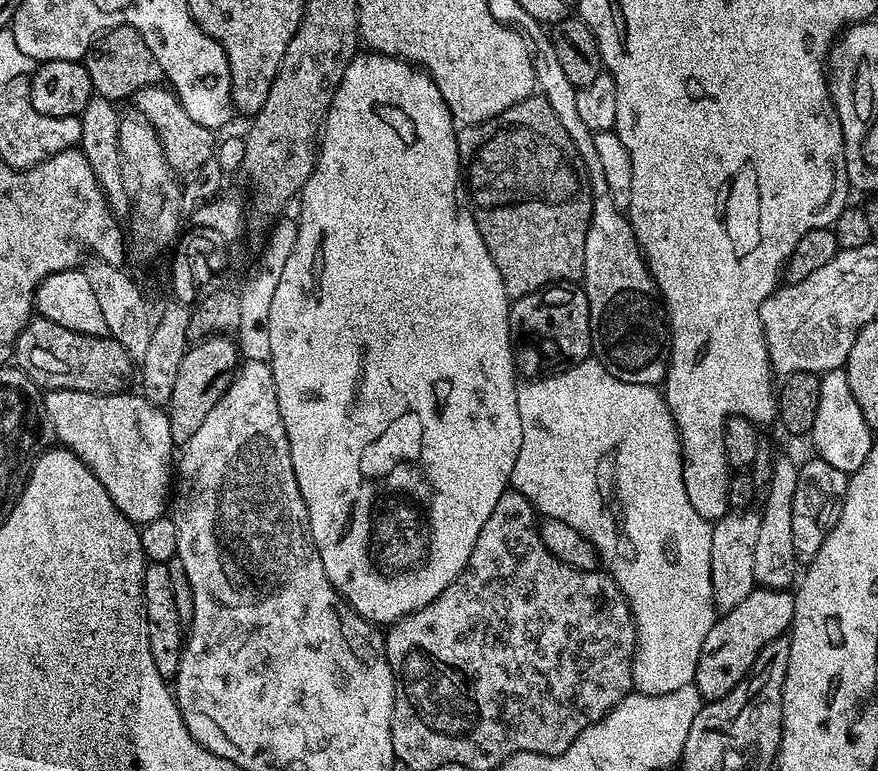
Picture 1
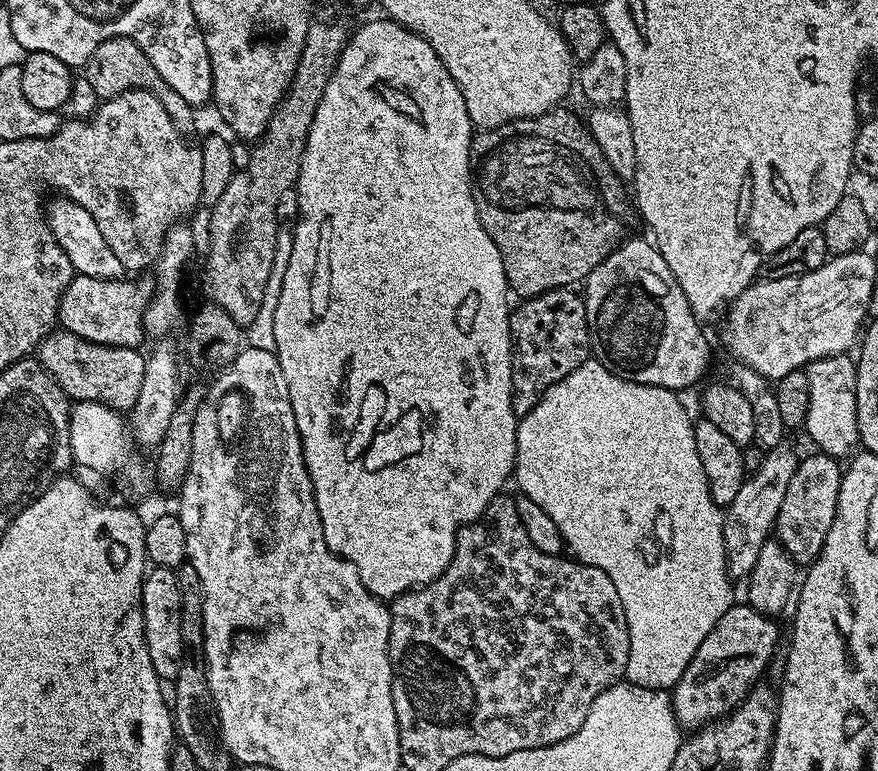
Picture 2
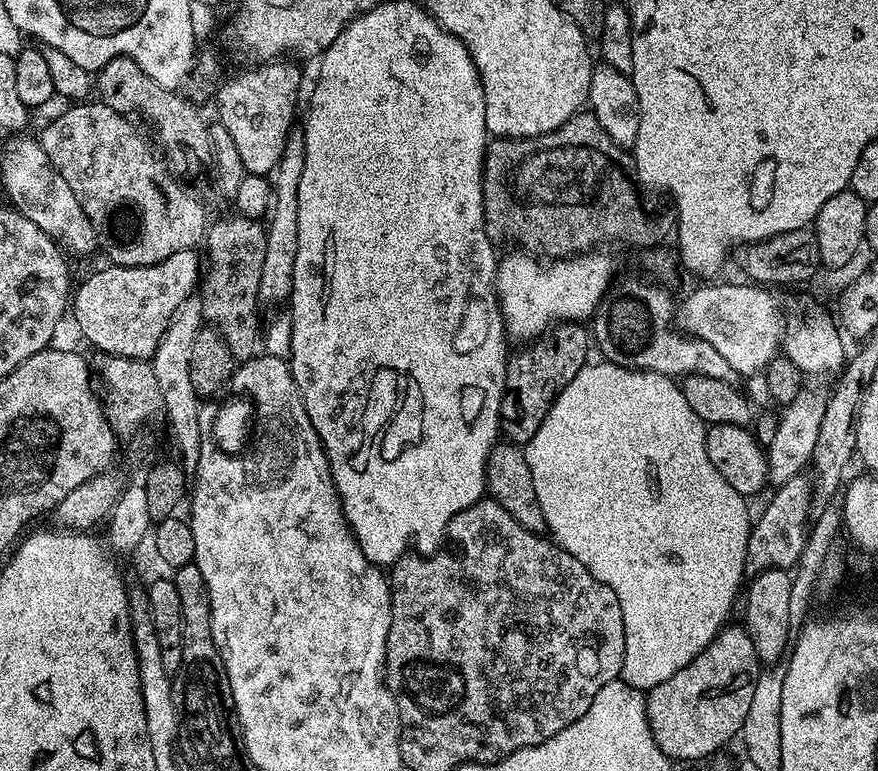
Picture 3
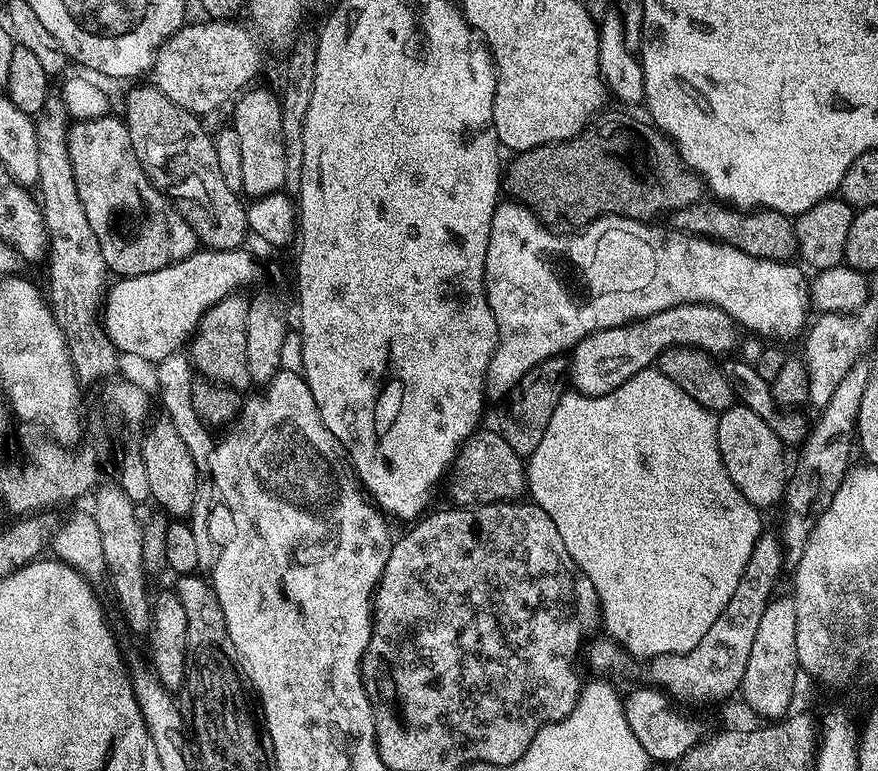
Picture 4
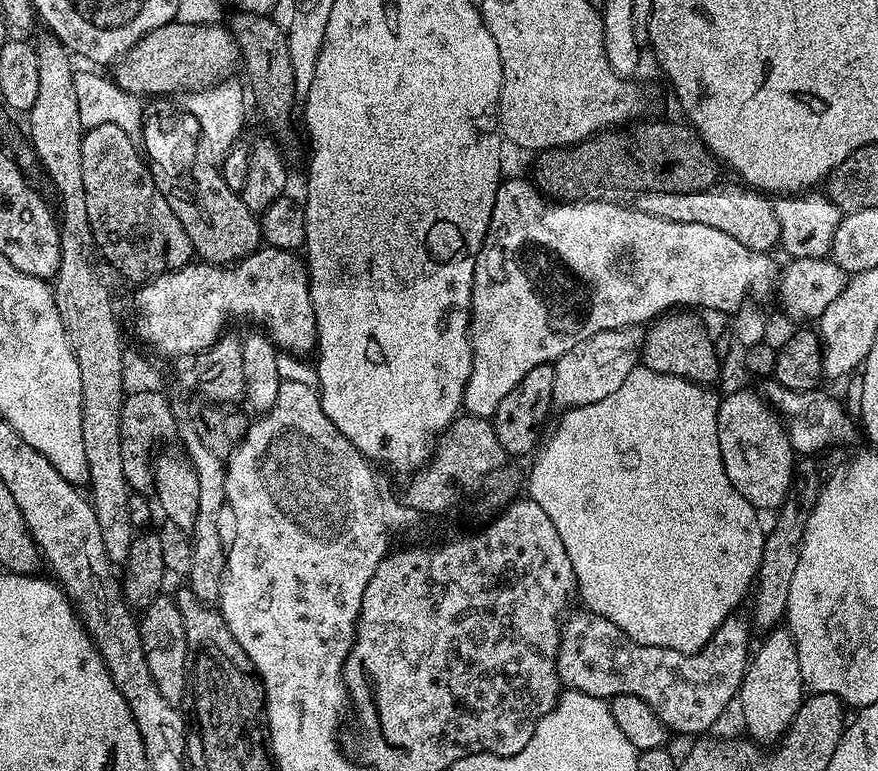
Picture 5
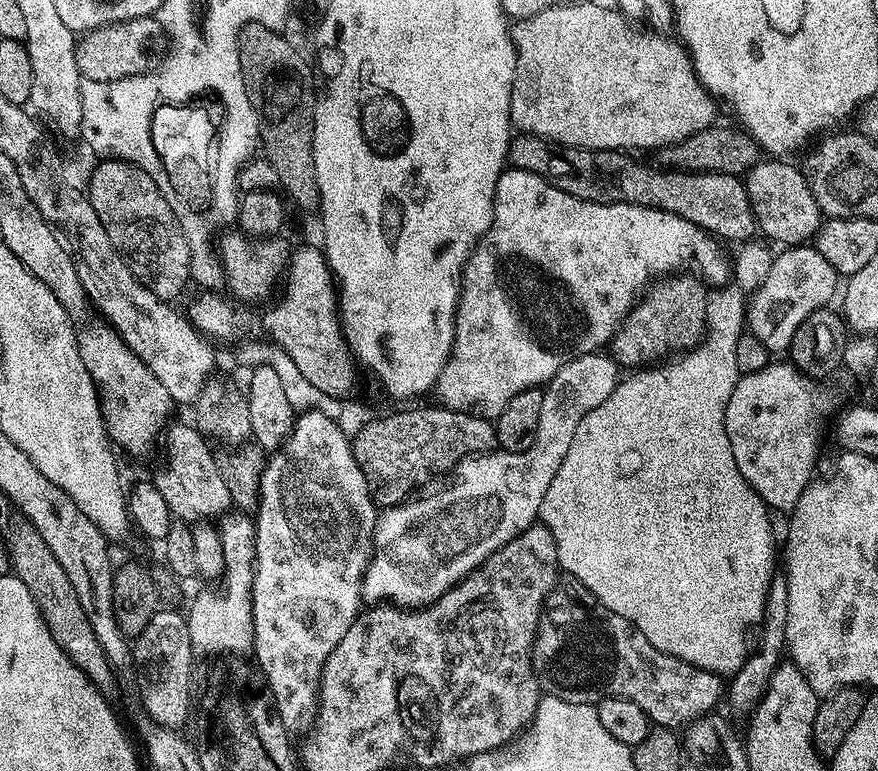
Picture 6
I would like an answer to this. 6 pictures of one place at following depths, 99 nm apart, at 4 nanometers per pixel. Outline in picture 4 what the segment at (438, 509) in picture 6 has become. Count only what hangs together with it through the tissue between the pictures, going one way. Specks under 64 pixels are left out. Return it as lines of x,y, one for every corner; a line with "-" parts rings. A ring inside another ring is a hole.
679,304
670,310
645,316
642,320
633,320
623,328
607,328
595,332
580,341
570,356
570,380
585,396
604,396
642,369
653,367
654,362
659,361
661,352
668,348
698,348
709,354
728,352
736,344
736,330
738,331
737,320
715,304

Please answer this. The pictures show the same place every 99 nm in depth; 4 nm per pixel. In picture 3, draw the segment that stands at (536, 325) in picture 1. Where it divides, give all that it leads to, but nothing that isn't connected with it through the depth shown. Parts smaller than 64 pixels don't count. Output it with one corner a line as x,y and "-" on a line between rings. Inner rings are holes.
557,322
535,340
525,343
521,352
508,357
504,397
500,407
500,430
505,441
527,446
538,434
538,426
554,406
558,394
589,363
590,332
580,322

